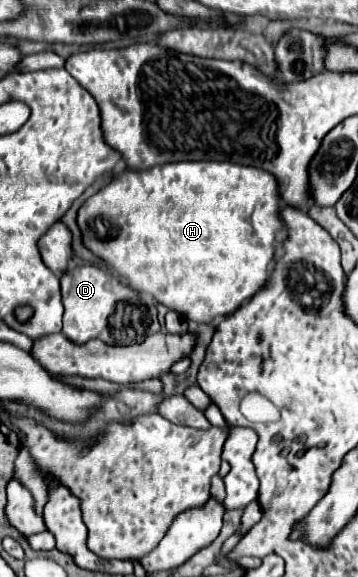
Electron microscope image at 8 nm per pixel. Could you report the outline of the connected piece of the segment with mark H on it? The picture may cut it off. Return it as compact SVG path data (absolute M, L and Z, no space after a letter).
M228 160L182 161L140 172L126 170L84 202L78 210L78 226L86 248L126 276L134 290L152 294L160 304L192 322L210 324L214 318L238 310L268 282L274 238L282 228L280 210L278 184L270 172Z

